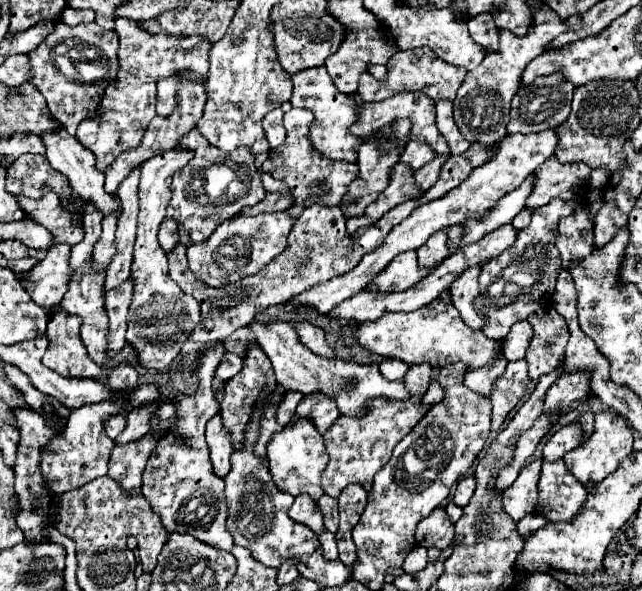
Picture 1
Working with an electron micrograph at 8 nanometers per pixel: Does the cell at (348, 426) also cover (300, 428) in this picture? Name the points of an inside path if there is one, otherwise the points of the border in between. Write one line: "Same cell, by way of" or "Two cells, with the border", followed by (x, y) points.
Two cells, with the border (322, 434), (327, 453), (329, 454), (329, 462), (327, 463), (327, 466), (325, 467), (325, 470), (323, 471), (321, 477), (321, 485), (324, 494)

